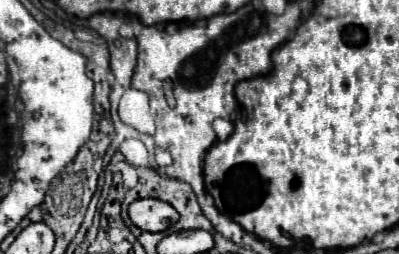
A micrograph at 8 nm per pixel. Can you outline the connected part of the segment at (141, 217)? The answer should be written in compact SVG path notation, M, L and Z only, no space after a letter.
M158 198L136 200L134 204L130 204L128 214L130 214L130 220L140 230L146 230L146 232L168 230L180 218L180 214L176 212L174 206L170 206L168 202L162 202Z

